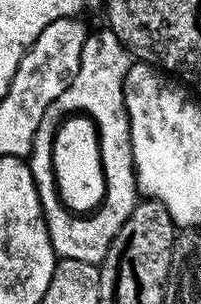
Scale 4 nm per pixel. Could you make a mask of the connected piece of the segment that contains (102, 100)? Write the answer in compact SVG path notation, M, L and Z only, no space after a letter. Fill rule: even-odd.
M102 27L99 33L91 32L82 44L80 71L76 71L76 79L72 79L64 95L55 99L48 111L44 111L44 119L40 119L28 164L38 188L42 213L46 216L50 242L59 258L84 259L84 263L93 265L101 263L106 258L112 239L116 239L116 231L124 227L124 219L132 215L134 206L140 200L138 184L134 178L130 116L124 103L124 79L131 64L130 50L122 46L118 36L109 27ZM66 109L90 109L90 113L102 121L100 133L106 133L106 173L110 173L110 201L106 201L106 209L102 209L98 217L90 217L90 221L74 221L74 217L66 217L66 213L58 209L58 201L54 201L54 185L50 185L50 125L54 125L54 121L58 121Z

